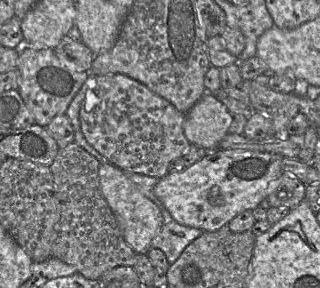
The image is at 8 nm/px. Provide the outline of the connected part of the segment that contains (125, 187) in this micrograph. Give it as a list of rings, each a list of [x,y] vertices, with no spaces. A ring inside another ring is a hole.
[[[110,162],[102,163],[99,167],[99,184],[126,243],[136,253],[147,254],[152,239],[162,225],[162,215],[158,206],[138,190],[122,169]]]

